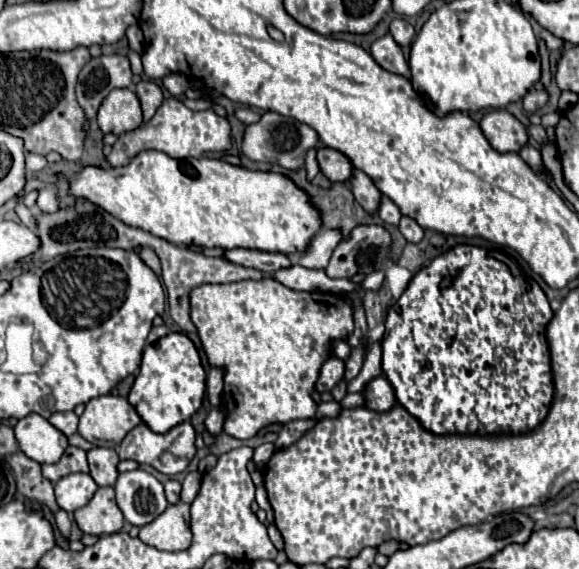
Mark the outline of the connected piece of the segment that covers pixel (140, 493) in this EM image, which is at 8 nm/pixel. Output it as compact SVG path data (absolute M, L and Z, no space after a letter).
M145 470L121 472L115 482L115 492L117 506L121 508L125 520L139 528L153 522L169 506L161 482Z

